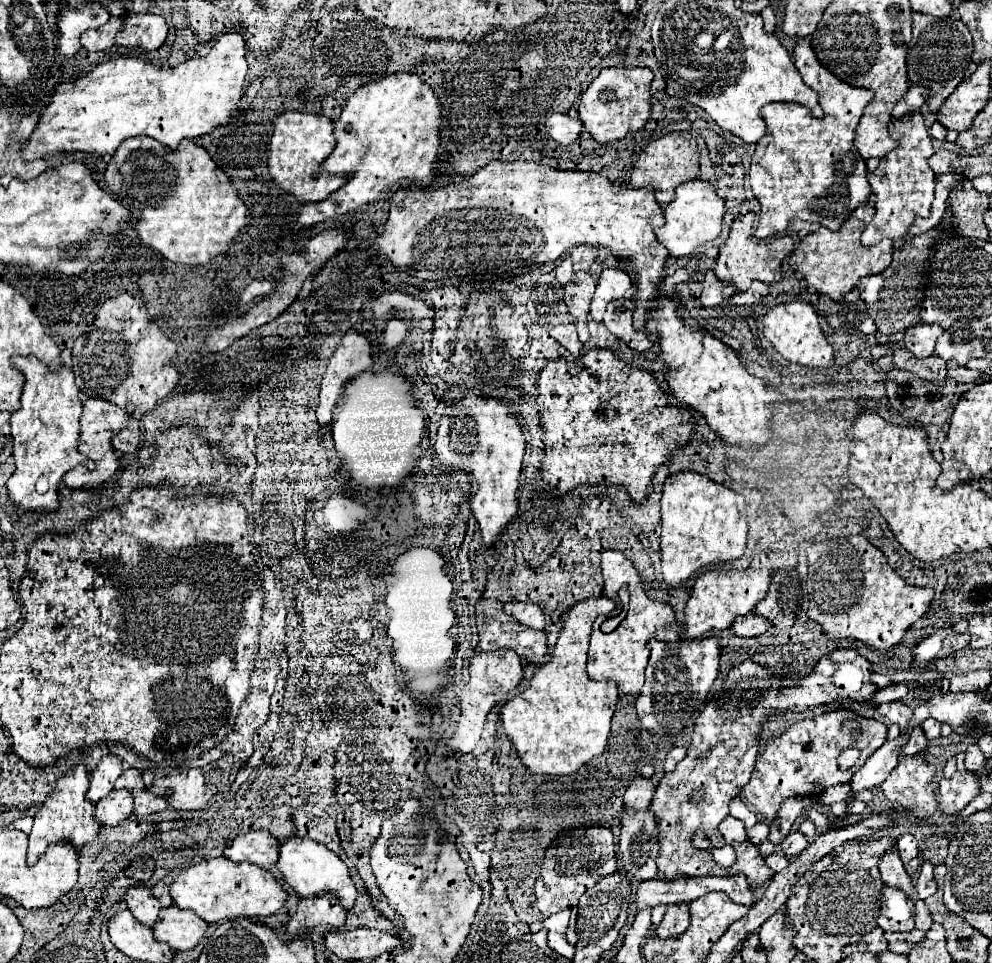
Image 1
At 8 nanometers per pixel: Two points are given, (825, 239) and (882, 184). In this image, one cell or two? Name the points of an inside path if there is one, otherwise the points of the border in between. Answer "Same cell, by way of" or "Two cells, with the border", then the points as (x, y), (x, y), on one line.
Two cells, with the border (871, 200), (872, 203), (874, 203), (875, 205), (876, 212), (871, 222), (869, 222), (865, 230), (863, 230), (860, 241), (863, 246), (874, 245)

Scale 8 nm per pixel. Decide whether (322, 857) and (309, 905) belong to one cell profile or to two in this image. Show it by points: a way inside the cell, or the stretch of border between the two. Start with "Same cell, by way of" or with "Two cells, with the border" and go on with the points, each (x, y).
Two cells, with the border (300, 897), (331, 893), (346, 911)

